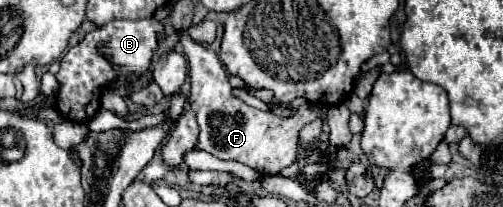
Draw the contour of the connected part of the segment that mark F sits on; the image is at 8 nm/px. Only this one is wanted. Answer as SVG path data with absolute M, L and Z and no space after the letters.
M181 28L177 32L179 42L189 60L189 78L191 78L189 108L195 112L199 124L199 138L195 150L209 152L219 160L241 162L257 170L259 174L275 174L285 166L289 166L297 158L299 130L305 124L313 122L317 116L325 116L327 110L315 104L303 104L299 106L299 112L293 118L279 118L273 112L265 112L245 104L233 94L233 86L229 84L227 72L217 54L195 42L187 34L187 28Z

